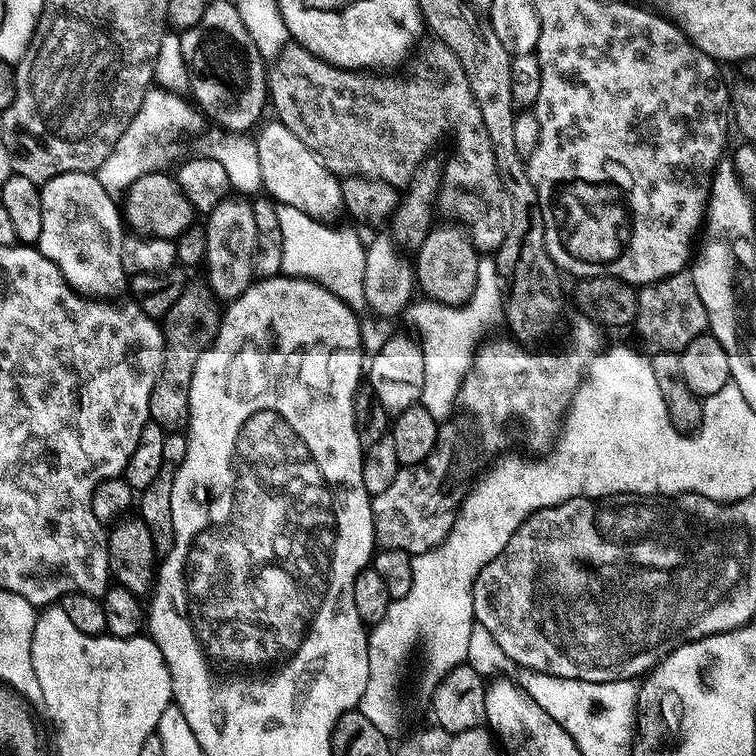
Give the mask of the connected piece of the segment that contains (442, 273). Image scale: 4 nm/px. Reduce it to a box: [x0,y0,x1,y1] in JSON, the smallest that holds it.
[414,222,481,304]

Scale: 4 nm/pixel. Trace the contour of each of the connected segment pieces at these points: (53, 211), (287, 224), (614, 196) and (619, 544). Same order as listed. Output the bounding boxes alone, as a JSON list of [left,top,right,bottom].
[[39,172,126,298],[278,206,366,310],[560,184,636,260],[472,496,736,683]]

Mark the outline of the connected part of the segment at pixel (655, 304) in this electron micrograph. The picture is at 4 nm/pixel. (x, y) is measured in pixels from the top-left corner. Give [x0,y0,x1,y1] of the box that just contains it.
[634,271,708,353]

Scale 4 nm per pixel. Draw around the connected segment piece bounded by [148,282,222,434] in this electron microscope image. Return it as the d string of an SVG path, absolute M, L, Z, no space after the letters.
M188 282L181 296L162 317L164 330L164 369L150 394L151 423L162 426L165 434L184 432L190 418L190 382L194 378L194 366L200 355L212 345L212 339L220 329L221 301L216 299L207 283Z

